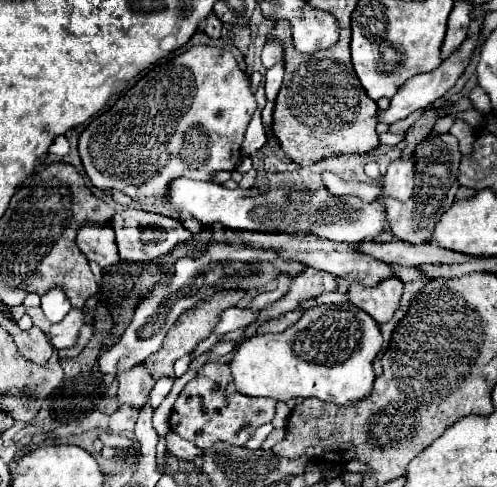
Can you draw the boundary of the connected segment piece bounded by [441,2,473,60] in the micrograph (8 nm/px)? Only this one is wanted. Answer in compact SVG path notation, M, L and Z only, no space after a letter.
M455 2L455 6L449 14L449 22L447 22L447 34L445 34L445 40L441 46L443 60L449 58L461 46L461 42L467 38L471 12L473 12L471 2Z

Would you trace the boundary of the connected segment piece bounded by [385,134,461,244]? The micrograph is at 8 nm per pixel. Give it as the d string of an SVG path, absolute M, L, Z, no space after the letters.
M451 134L441 136L427 136L415 150L417 164L415 164L415 192L413 198L407 202L399 202L395 198L387 198L387 220L393 236L401 242L409 244L425 244L433 240L435 222L451 204L455 202L457 184L457 168L461 162L461 152L457 146L457 138Z

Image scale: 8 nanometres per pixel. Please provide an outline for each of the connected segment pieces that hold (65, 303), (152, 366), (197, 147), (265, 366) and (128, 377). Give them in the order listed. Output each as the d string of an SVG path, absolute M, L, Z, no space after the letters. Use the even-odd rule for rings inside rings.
M57 288L57 290L49 290L45 296L41 296L41 308L49 322L61 322L73 306L71 306L69 298L65 296L65 292L61 288Z
M241 290L219 292L217 296L211 296L209 300L201 300L201 302L197 302L193 308L189 308L187 312L183 312L183 314L179 316L179 320L175 322L175 326L167 332L167 336L165 336L165 340L163 340L161 352L149 356L149 360L147 360L147 370L151 372L151 376L153 376L155 380L157 380L157 378L163 378L163 376L175 378L175 372L173 372L175 360L179 360L179 358L185 356L185 354L191 354L191 352L197 348L199 342L203 342L207 336L211 336L215 324L217 324L219 318L221 318L221 312L227 310L227 308L231 308L231 306L237 306L237 302L241 300L243 294L245 294L245 292L241 292Z
M193 46L191 50L183 52L181 56L177 58L171 58L159 66L153 68L151 74L143 76L133 88L129 94L125 94L113 108L105 110L103 114L99 114L95 120L91 120L91 124L85 128L85 132L79 136L79 154L81 154L81 160L83 160L83 168L91 180L91 184L99 190L119 190L127 196L131 196L135 202L139 204L149 204L149 206L161 206L161 208L169 208L169 210L177 210L175 206L171 206L167 202L167 194L169 194L169 188L171 188L171 182L175 178L193 178L193 180L207 180L211 182L213 180L213 174L219 172L219 170L235 170L235 166L239 164L241 160L241 142L243 142L243 136L245 136L245 130L251 122L251 116L255 114L257 110L257 104L255 104L255 98L249 90L249 78L245 76L245 72L239 70L235 58L231 56L231 52L223 52L221 56L213 56L213 48L211 46ZM173 120L175 124L175 132L173 134L167 134L165 132L165 126Z
M323 304L307 310L297 324L281 334L255 334L237 346L231 360L233 380L245 396L269 396L275 400L291 398L319 398L323 402L349 404L371 394L375 382L373 360L383 346L383 336L377 322L353 304Z
M143 364L131 368L129 372L121 372L117 380L119 380L119 394L117 394L119 404L127 404L141 410L149 402L149 394L151 388L155 386L155 380L149 376L149 372L145 372Z

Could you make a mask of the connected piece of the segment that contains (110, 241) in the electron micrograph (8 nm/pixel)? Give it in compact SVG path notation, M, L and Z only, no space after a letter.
M91 224L81 228L81 232L77 232L77 246L87 256L87 260L97 262L101 268L119 262L115 234L109 226L97 228L97 224Z

